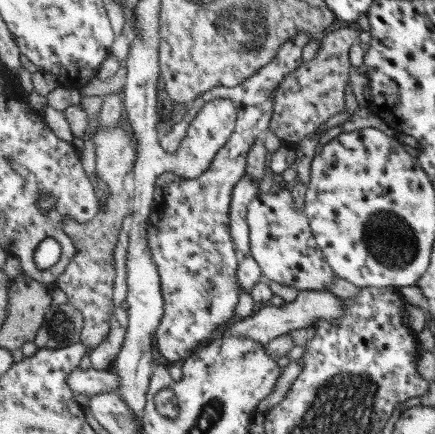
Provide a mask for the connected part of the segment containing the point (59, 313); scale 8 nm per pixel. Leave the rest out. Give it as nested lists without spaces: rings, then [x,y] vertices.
[[[67,302],[51,305],[34,344],[38,349],[67,348],[81,342],[84,326],[85,317],[73,304]]]

